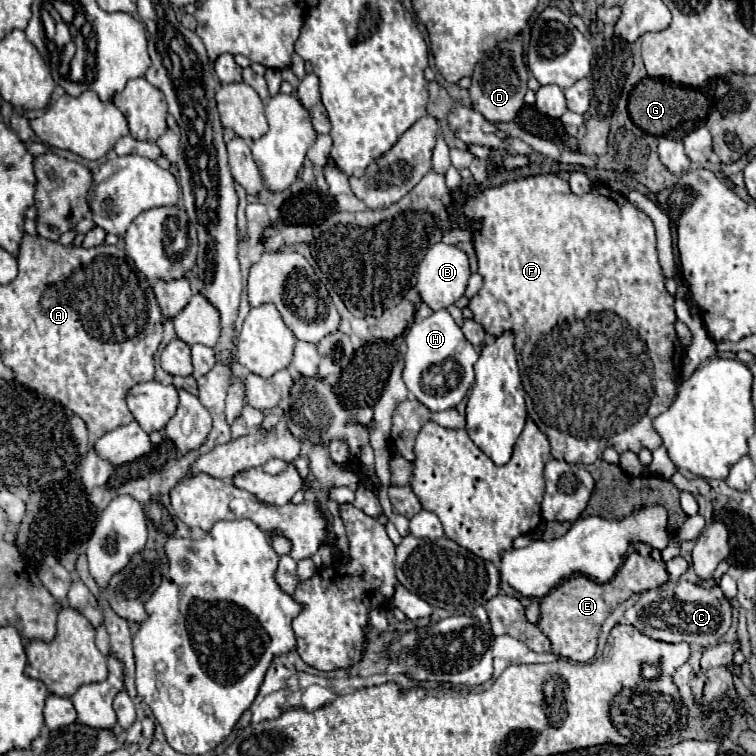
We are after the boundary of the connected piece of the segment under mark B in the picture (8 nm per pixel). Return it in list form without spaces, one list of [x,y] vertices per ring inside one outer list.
[[[436,242],[418,266],[418,284],[416,284],[416,288],[422,296],[422,300],[432,310],[442,310],[442,308],[448,308],[450,304],[454,304],[464,294],[468,278],[470,278],[468,256],[458,246]]]

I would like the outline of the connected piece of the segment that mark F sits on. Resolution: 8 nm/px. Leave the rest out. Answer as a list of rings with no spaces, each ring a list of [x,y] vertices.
[[[538,174],[538,176],[526,176],[512,182],[506,182],[502,186],[496,186],[492,190],[478,192],[470,196],[462,204],[462,212],[474,222],[468,226],[474,236],[474,250],[478,256],[478,274],[484,278],[484,286],[480,292],[470,300],[468,308],[474,314],[474,320],[484,326],[484,330],[492,336],[500,336],[500,332],[512,330],[516,336],[516,352],[522,356],[522,386],[530,398],[526,402],[528,416],[536,422],[536,426],[546,434],[552,446],[552,456],[556,460],[566,460],[568,464],[594,464],[598,458],[602,458],[602,452],[612,446],[618,454],[630,450],[640,452],[642,448],[654,450],[662,444],[660,434],[654,430],[652,422],[658,414],[666,412],[676,396],[676,378],[680,375],[683,346],[676,336],[674,322],[674,298],[668,294],[664,286],[662,268],[658,264],[658,252],[656,252],[656,236],[654,236],[654,224],[652,220],[640,212],[638,208],[630,204],[626,198],[616,202],[614,190],[604,186],[604,190],[590,190],[584,196],[576,196],[570,192],[568,182],[560,180],[556,174]]]

